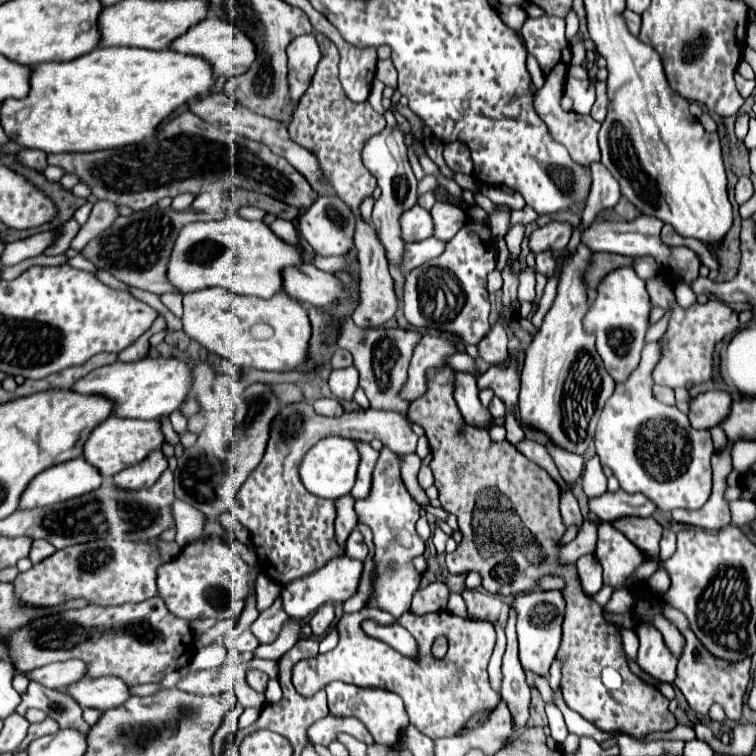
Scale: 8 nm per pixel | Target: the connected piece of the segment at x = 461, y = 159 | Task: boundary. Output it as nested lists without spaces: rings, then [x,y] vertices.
[[[448,142],[444,148],[444,160],[452,172],[472,174],[472,158],[464,142]]]

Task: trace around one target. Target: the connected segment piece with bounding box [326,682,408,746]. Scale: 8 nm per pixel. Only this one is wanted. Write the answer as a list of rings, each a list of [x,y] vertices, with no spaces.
[[[332,682],[326,686],[328,692],[328,708],[336,716],[356,716],[358,720],[364,722],[364,726],[370,730],[374,736],[374,742],[394,746],[398,742],[400,732],[408,726],[408,714],[404,710],[404,704],[400,696],[394,692],[382,690],[382,688],[356,688],[352,684],[342,684],[342,682]]]

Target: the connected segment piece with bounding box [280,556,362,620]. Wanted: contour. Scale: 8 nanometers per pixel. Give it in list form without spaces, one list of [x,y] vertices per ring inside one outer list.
[[[348,556],[332,558],[320,570],[304,576],[304,578],[292,580],[290,584],[282,586],[280,598],[282,598],[282,604],[284,604],[284,612],[294,620],[302,620],[308,614],[316,612],[326,602],[344,602],[356,592],[360,574],[362,574],[362,562],[360,560],[352,560]]]

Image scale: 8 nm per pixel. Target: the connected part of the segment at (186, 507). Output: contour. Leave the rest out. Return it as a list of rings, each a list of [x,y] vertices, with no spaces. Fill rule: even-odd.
[[[176,500],[172,506],[172,512],[176,518],[176,526],[180,528],[180,546],[186,546],[202,538],[206,516],[200,510],[192,508],[190,504],[184,504],[182,500]]]

